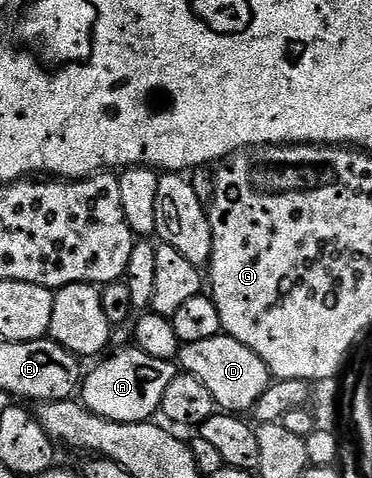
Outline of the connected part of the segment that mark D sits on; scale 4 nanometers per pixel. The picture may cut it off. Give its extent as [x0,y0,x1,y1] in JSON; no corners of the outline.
[176,332,272,412]

